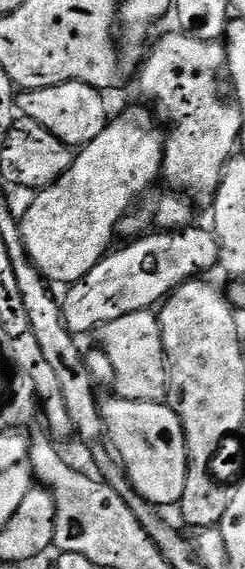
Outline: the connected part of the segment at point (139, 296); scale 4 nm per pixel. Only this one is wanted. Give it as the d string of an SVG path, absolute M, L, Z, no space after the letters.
M192 224L154 233L120 250L112 249L81 281L68 289L71 291L67 295L62 295L63 322L71 334L84 336L113 320L121 320L121 316L129 316L129 312L158 307L182 282L198 279L202 270L220 265L219 239L208 227L206 230Z

